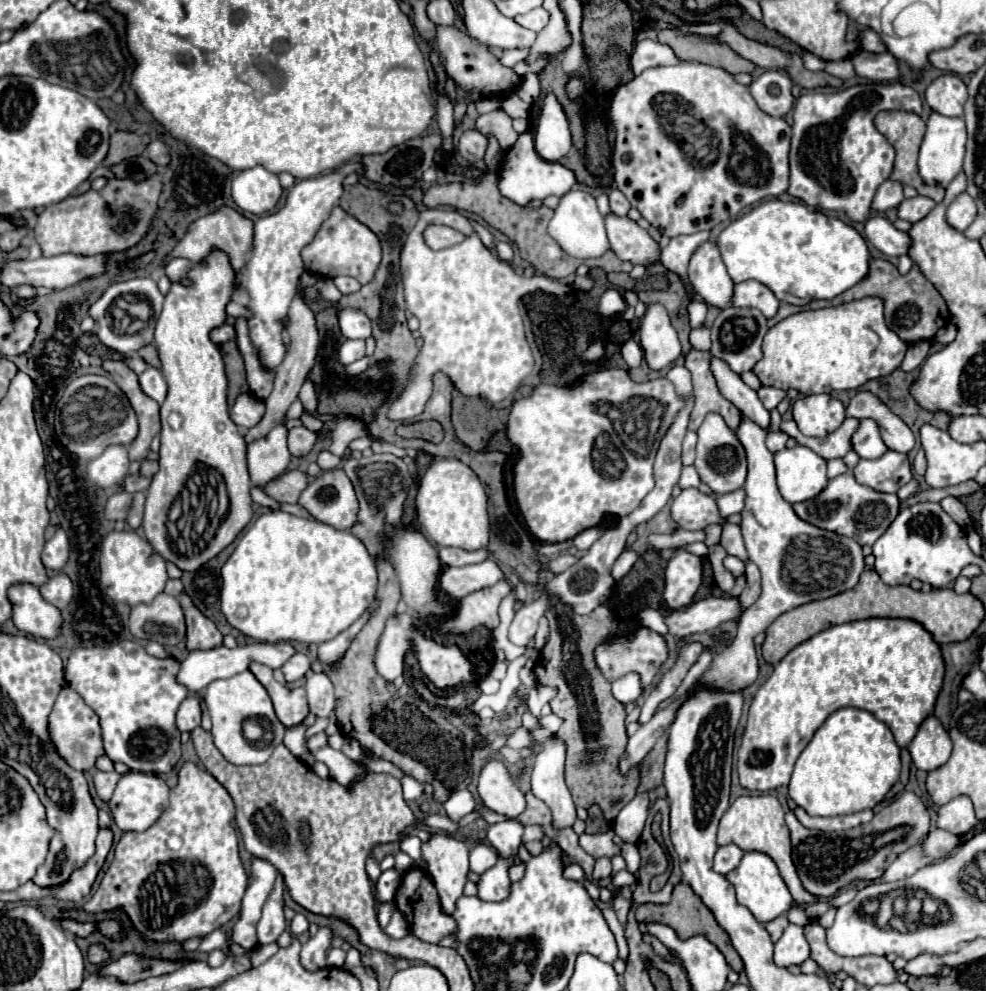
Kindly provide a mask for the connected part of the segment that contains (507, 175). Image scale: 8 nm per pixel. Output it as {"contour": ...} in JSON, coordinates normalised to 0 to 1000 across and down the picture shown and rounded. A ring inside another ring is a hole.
{"contour":[[[537,132],[528,134],[526,140],[522,142],[522,146],[516,148],[514,152],[510,152],[510,160],[508,160],[508,166],[504,173],[504,181],[506,181],[508,197],[518,201],[524,207],[537,207],[539,203],[551,203],[557,197],[569,199],[585,185],[581,173],[577,173],[569,164],[551,162],[545,156],[545,152],[541,148],[541,136]]]}

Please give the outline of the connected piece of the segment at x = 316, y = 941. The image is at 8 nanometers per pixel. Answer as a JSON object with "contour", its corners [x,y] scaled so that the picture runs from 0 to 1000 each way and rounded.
{"contour":[[[326,935],[326,937],[322,939],[322,943],[315,946],[315,948],[307,954],[307,958],[305,958],[305,974],[307,974],[309,978],[315,978],[315,980],[319,980],[319,978],[330,978],[330,976],[332,976],[332,968],[330,968],[332,962],[330,962],[330,960],[334,958],[336,950],[338,950],[336,939],[334,939],[332,935]]]}

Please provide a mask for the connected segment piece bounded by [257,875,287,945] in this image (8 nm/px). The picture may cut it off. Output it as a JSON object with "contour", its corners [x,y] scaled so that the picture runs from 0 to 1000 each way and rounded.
{"contour":[[[283,883],[279,889],[279,897],[275,899],[269,915],[267,915],[267,923],[265,929],[261,931],[261,946],[263,946],[263,954],[273,954],[279,952],[283,948],[283,943],[289,939],[291,929],[287,923],[287,885]]]}

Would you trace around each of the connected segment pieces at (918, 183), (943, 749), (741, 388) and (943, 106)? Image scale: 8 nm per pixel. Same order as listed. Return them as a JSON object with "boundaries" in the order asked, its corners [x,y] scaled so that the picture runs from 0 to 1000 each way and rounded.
{"boundaries":[[[[894,112],[887,116],[887,128],[891,134],[896,134],[900,138],[900,142],[908,148],[908,166],[906,166],[906,175],[904,175],[904,183],[912,183],[918,187],[928,189],[928,193],[932,197],[940,197],[946,203],[954,203],[958,193],[954,189],[942,189],[934,179],[932,179],[932,171],[930,171],[930,156],[932,156],[932,146],[936,142],[938,136],[938,124],[932,116],[922,114],[922,112]]],[[[942,721],[926,748],[922,750],[922,760],[930,776],[936,778],[946,778],[954,774],[962,764],[965,764],[965,746],[954,728],[948,721]]],[[[721,360],[721,376],[727,384],[731,399],[737,401],[747,413],[752,413],[752,417],[762,421],[768,429],[778,433],[780,415],[772,409],[768,397],[762,391],[756,388],[747,376],[741,376],[741,372],[737,372],[737,368],[729,364],[729,360]]],[[[962,74],[962,76],[954,76],[952,80],[948,80],[940,92],[938,92],[938,102],[942,104],[942,108],[954,116],[960,118],[975,118],[977,116],[977,106],[981,102],[981,88],[979,84]]]]}

